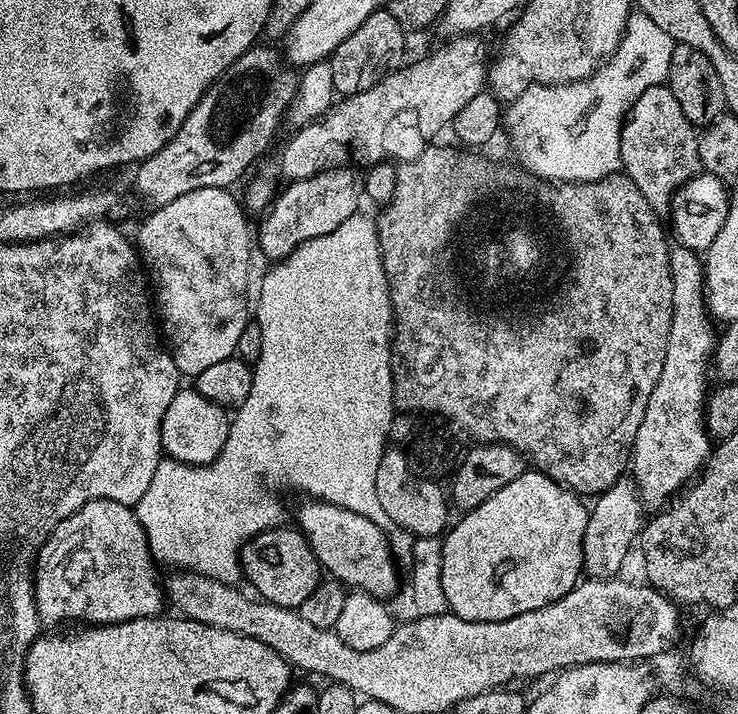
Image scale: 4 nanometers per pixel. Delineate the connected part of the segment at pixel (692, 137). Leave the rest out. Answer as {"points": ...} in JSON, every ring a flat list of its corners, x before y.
{"points":[[668,87,646,90,632,104,620,128,620,166,657,210,667,209,672,195,701,171,697,129,682,114,678,98]]}

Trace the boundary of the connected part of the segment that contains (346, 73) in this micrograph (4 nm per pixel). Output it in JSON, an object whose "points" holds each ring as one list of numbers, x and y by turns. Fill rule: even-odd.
{"points":[[389,10,370,14,342,46,332,51,329,68,333,74,333,86,341,97,353,96,362,90,370,90,383,77,401,67,406,53,406,33]]}

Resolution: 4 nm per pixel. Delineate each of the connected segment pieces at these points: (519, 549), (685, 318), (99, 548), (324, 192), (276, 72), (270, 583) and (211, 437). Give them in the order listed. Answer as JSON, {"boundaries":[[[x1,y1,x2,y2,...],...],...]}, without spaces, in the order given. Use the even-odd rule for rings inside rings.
{"boundaries":[[[525,470,518,478,514,478,514,482,508,483,507,486,502,486,502,490,498,490,498,494,490,494,490,498,486,498,486,502,482,502,482,506,463,513,459,517,460,521,457,524,455,521,447,529,441,546,442,589,443,593,446,594,448,612,466,622,502,622,508,618,518,618,520,614,530,614,532,610,542,610,544,606,550,606,550,602,558,602,558,598,570,594,570,590,580,583,584,572,582,542,586,534,589,509,586,504,584,508,583,502,585,503,577,493,571,492,569,488,563,488,546,474,535,470]],[[676,246,670,252,670,266,672,267,672,321,670,322,670,334,666,342,666,362,662,362,662,378,658,378,658,386,654,386,654,394,650,394,650,402,646,402,646,414,642,414,642,426,638,426,636,440,632,443,630,449,631,479,634,481,636,489,640,491,641,504,652,510,659,510,665,507,669,503,670,498,675,497,699,473,714,447,713,441,710,439,710,433,706,427,706,397,710,392,710,387,708,388,708,372,710,376,710,365,714,360,718,332,717,329,712,329,714,320,708,311,704,295,704,261,697,253,691,252,690,249]],[[113,500,86,502,48,535,34,561,41,621,48,625,80,620,76,622,84,626,99,626,159,616,166,608,166,592,155,567,146,530,129,505]],[[329,166,316,176,308,180,293,180,287,185,288,189,282,191,273,199,267,209,266,217,260,224,260,233,255,233,254,240,258,245,258,252,268,259,268,262,279,262,289,256,298,246,302,246,310,238,318,238,322,234,330,234,346,222,354,213,361,211,362,204,362,176,358,171,345,166]],[[253,46,247,52,243,52,241,56,235,60,227,68,226,71,220,75,215,82,210,85,208,91,194,106,194,110,190,110,190,114,186,118,186,122,182,122,182,126,178,130,178,134,174,134,174,138,170,142,166,142,166,146,162,146,162,150,158,150,150,158,140,161,136,172,136,192,145,200,149,205,149,209,155,210,166,206,170,202,174,202,174,198,182,198,182,194,190,194,190,190,202,190,203,188,227,188,233,187,232,183,263,154,264,150,271,144,272,138,275,136,276,131,280,128,280,118,287,113,288,108,291,106,292,99,296,94,296,87,298,83,298,72,293,65,289,64,287,60,283,59,279,51,276,52,272,48,260,48,261,46]],[[295,527,271,528,252,537,240,550,243,579,252,583,251,591,261,600,293,610,303,609,306,598,322,583,322,569,308,540]],[[184,386,174,394,166,414,162,418,160,431,161,449,171,459,183,464,209,464,218,458,222,446,226,446,230,416,220,404,210,402,195,387]]]}

